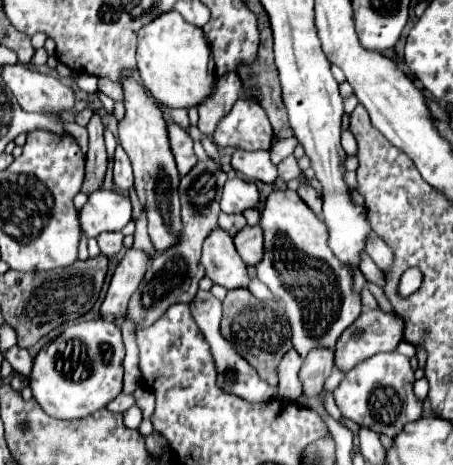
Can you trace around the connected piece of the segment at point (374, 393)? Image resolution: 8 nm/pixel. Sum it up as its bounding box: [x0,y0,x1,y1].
[333,351,423,439]

